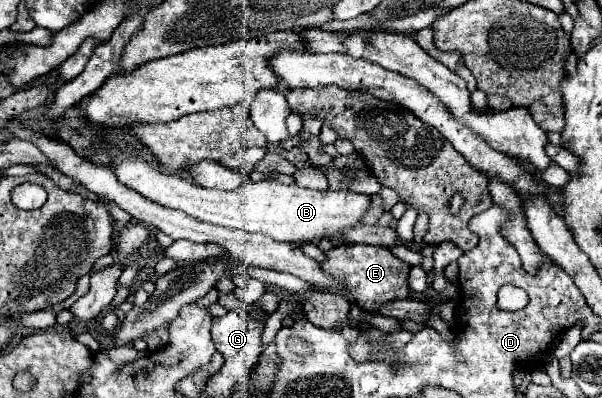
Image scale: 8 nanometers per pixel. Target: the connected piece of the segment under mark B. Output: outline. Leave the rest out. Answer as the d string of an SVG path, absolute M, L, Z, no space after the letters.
M140 158L124 160L116 168L116 176L124 186L136 190L144 198L158 202L166 208L182 210L194 216L196 220L218 224L224 228L260 232L278 242L292 242L298 246L306 242L316 242L320 238L336 238L342 228L356 226L370 206L370 200L364 194L354 194L348 190L318 192L318 190L300 188L298 184L284 186L276 180L244 182L240 188L232 192L206 190L184 178L172 176L168 172L160 172L156 166Z

